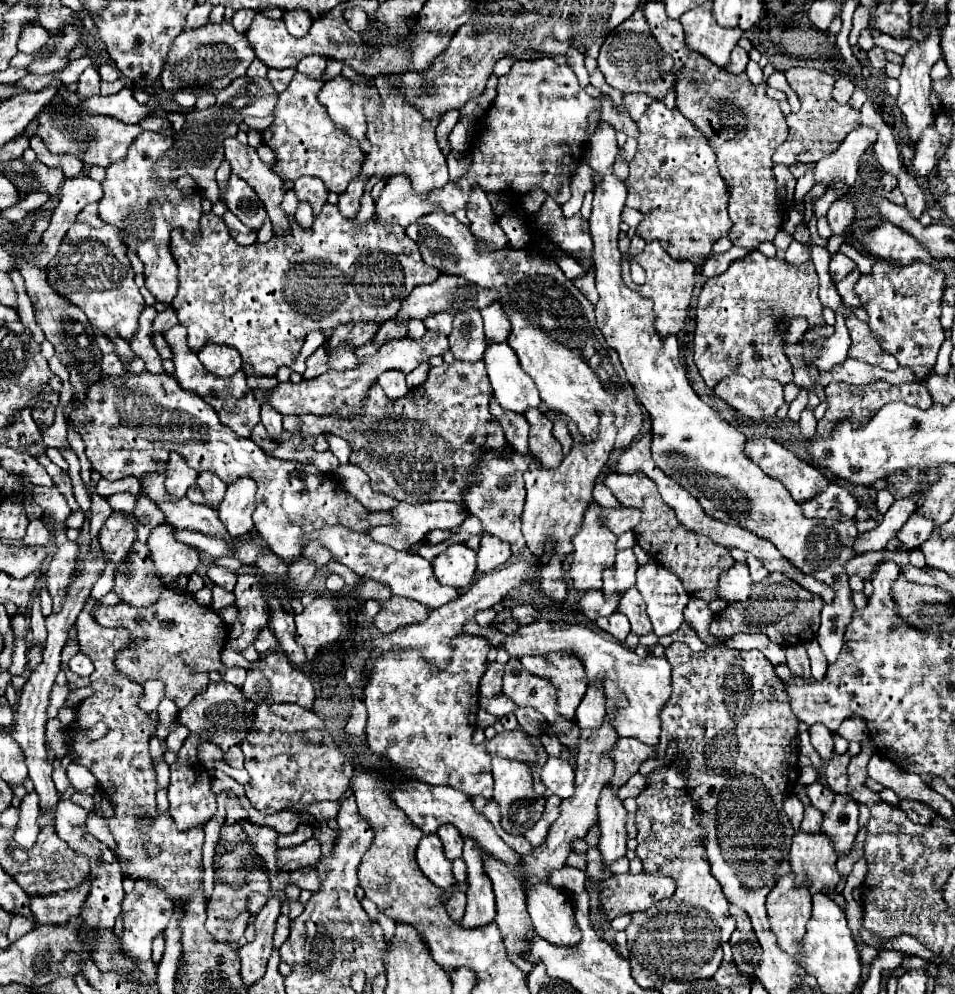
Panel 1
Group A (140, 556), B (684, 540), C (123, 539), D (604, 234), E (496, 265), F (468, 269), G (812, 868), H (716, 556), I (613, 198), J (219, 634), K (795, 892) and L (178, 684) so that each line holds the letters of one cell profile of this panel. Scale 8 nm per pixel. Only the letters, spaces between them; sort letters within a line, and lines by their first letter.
A
B H
C
D I
E F
G
J L
K

